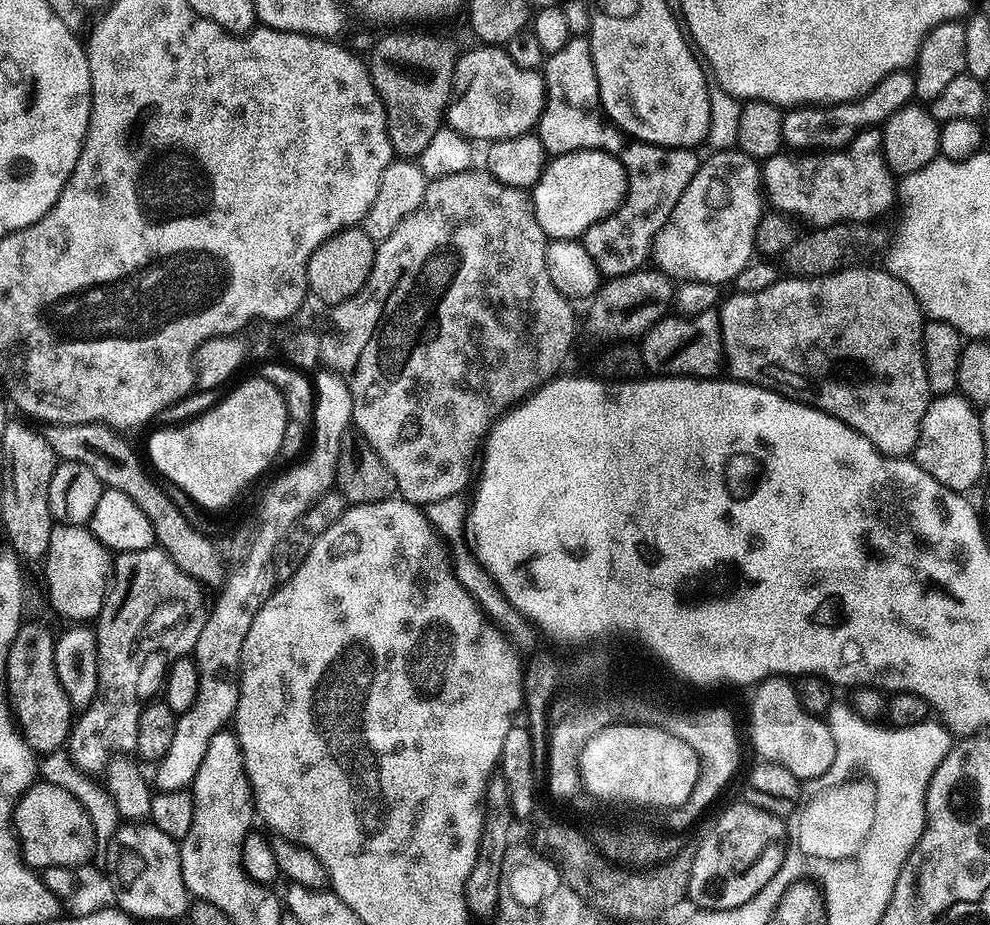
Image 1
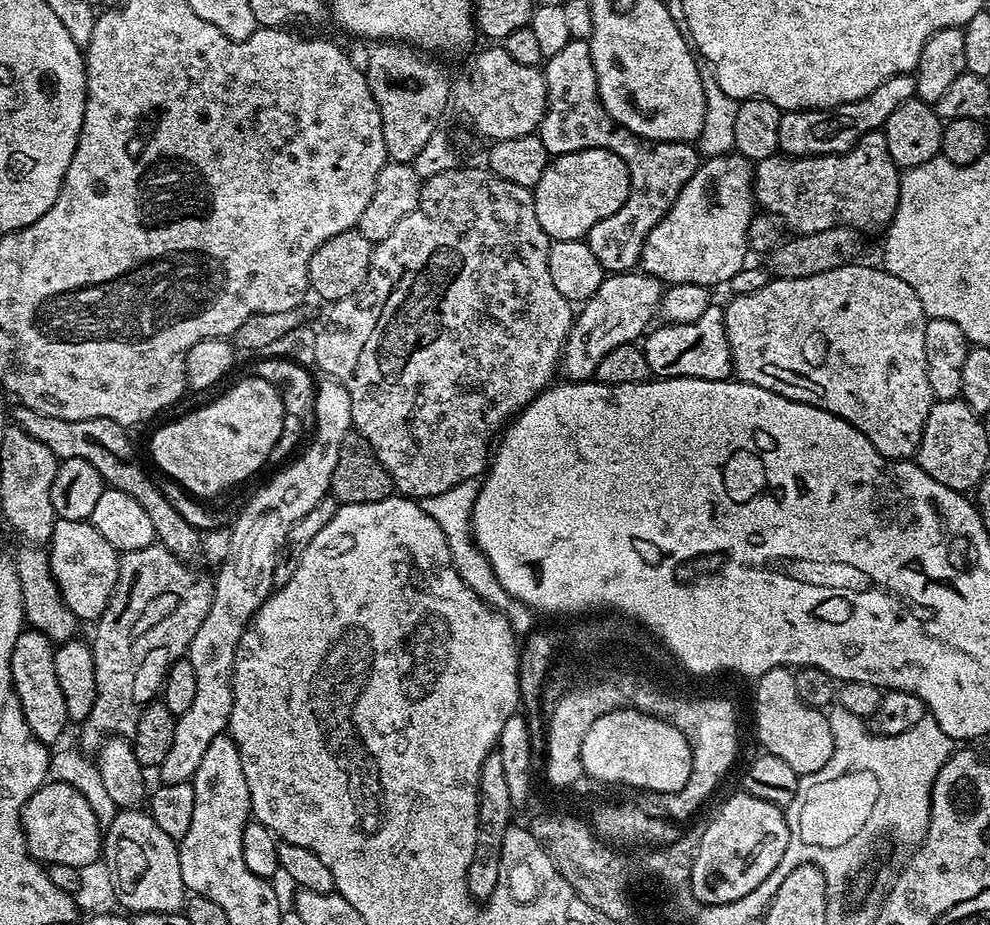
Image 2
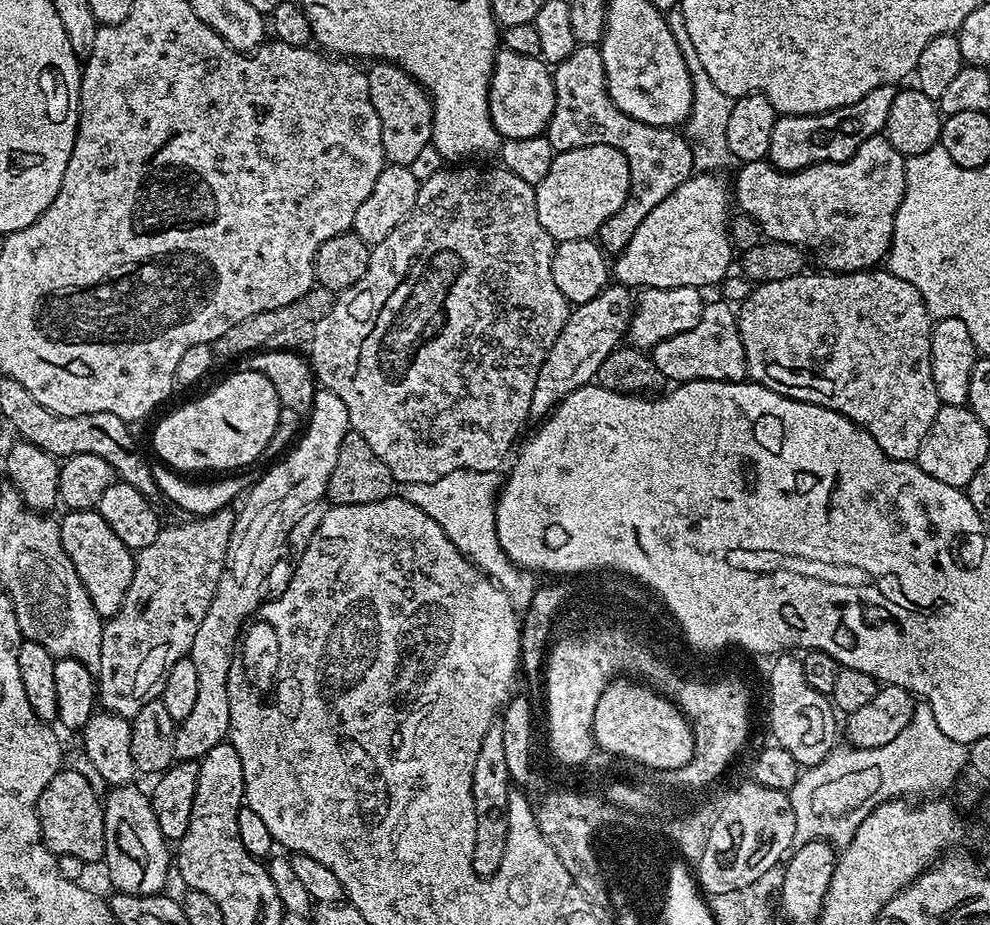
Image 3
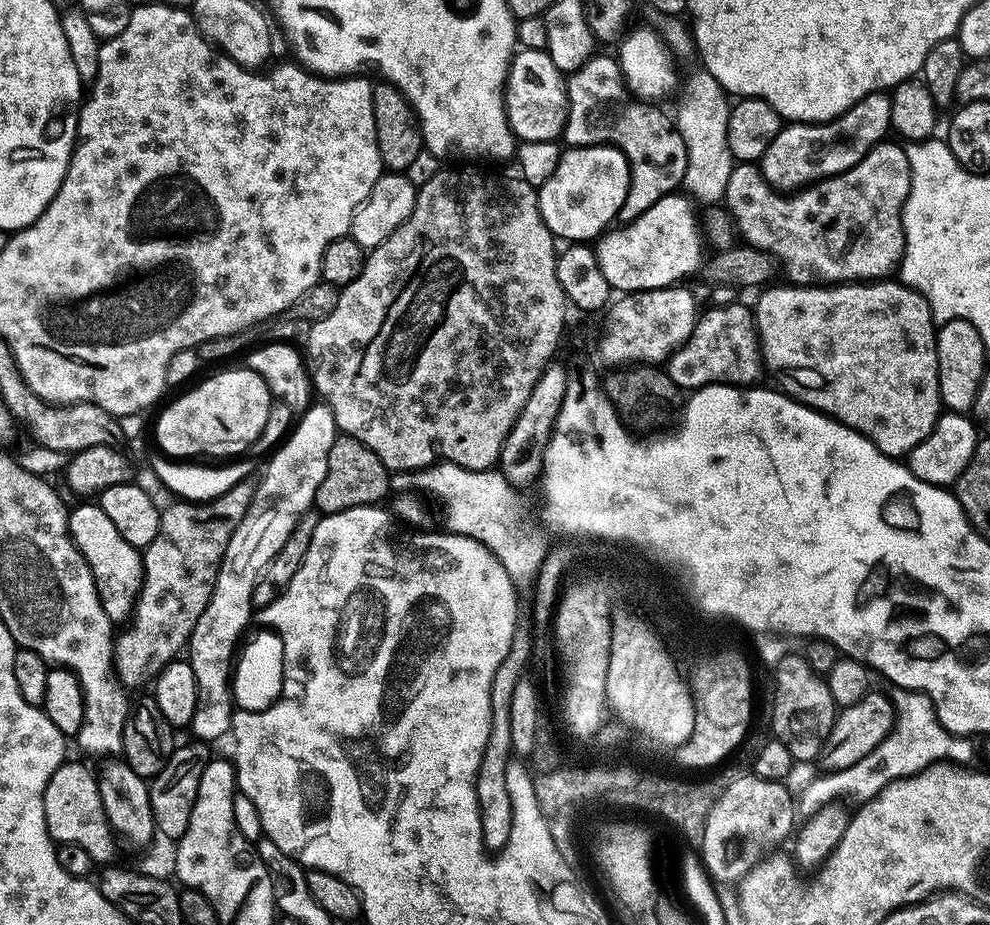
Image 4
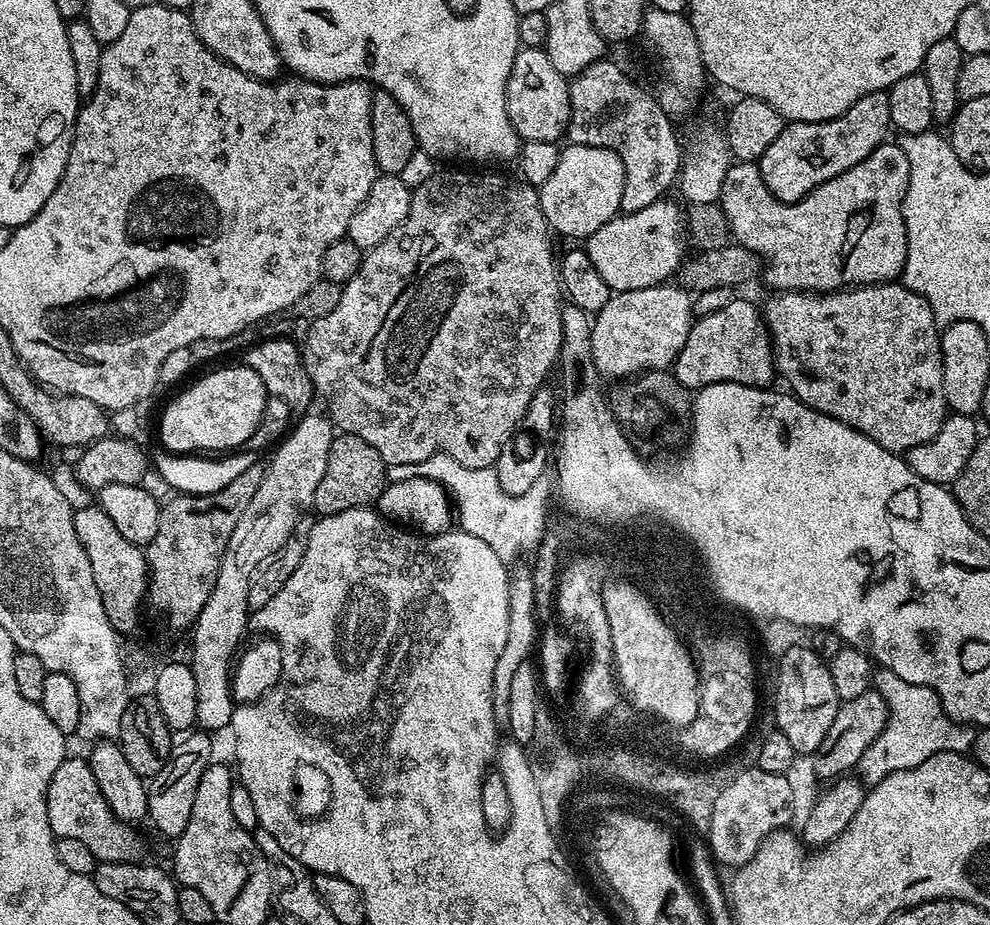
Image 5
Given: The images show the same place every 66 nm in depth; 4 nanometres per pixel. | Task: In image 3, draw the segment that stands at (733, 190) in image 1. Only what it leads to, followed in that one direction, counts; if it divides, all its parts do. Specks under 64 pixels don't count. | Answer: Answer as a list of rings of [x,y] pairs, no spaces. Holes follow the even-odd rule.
[[[693,174],[686,182],[682,182],[682,186],[678,186],[678,190],[674,190],[674,194],[670,194],[670,198],[662,198],[662,202],[658,202],[658,206],[654,206],[654,210],[650,210],[650,214],[646,214],[646,218],[642,218],[642,226],[638,226],[638,230],[634,230],[634,238],[630,240],[624,251],[619,253],[614,260],[614,276],[619,283],[623,284],[629,290],[643,290],[646,288],[677,288],[678,286],[690,286],[701,290],[707,289],[707,284],[719,285],[721,281],[729,275],[730,269],[734,264],[734,249],[731,238],[729,236],[729,221],[734,212],[734,196],[730,191],[730,184],[724,181],[725,177],[720,174]]]

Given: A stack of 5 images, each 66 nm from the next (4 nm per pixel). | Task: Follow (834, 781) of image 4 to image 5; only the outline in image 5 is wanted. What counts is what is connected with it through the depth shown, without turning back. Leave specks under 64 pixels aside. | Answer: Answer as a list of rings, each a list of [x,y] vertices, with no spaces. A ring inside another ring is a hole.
[[[880,668],[874,676],[874,690],[882,694],[888,703],[888,721],[882,734],[874,738],[860,759],[858,776],[865,785],[874,785],[883,776],[898,770],[910,770],[939,752],[967,753],[971,749],[974,743],[973,729],[948,719],[934,689],[924,684],[911,684],[898,678],[898,674],[889,668]]]

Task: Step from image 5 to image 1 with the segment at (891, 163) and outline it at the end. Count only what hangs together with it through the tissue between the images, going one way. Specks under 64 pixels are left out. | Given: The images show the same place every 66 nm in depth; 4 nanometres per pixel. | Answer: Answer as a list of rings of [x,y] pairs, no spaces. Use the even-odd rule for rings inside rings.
[[[879,127],[865,128],[850,141],[848,147],[835,150],[804,150],[797,154],[781,150],[769,156],[762,164],[762,184],[773,209],[793,218],[805,216],[816,226],[846,224],[849,222],[876,222],[898,200],[898,184],[884,161],[884,138]]]

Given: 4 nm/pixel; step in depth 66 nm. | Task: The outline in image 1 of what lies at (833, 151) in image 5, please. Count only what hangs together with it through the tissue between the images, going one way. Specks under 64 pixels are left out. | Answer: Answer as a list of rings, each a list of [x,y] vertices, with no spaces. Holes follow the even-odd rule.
[[[901,70],[886,74],[878,86],[867,94],[846,104],[831,106],[792,106],[784,112],[782,130],[785,145],[792,150],[835,150],[846,148],[865,128],[883,125],[899,108],[913,103],[916,95],[916,77],[911,71]]]

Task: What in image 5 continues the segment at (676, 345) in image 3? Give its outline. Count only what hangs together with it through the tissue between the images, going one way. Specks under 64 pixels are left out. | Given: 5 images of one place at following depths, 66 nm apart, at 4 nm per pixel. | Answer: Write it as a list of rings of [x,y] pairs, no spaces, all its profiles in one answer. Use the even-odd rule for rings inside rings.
[[[734,298],[730,306],[722,306],[722,310],[714,310],[714,314],[699,317],[693,323],[682,350],[676,355],[674,371],[678,382],[682,382],[682,386],[686,386],[689,390],[699,390],[705,388],[707,384],[722,382],[749,384],[752,388],[768,388],[772,376],[774,377],[774,349],[761,309],[755,308],[748,300]]]

